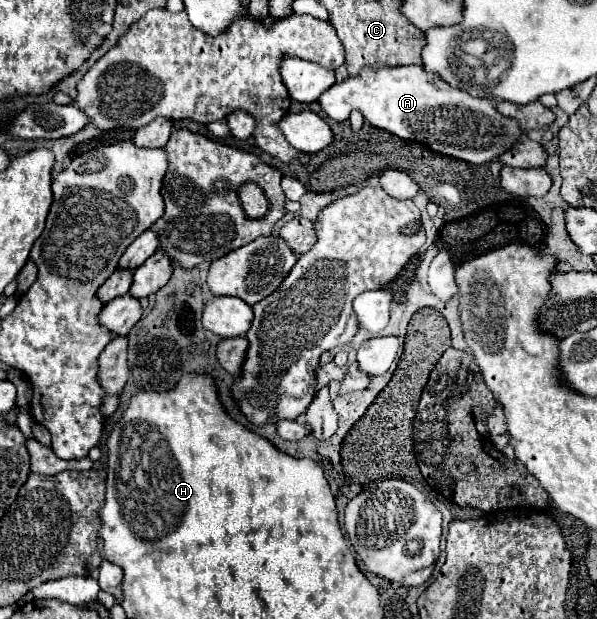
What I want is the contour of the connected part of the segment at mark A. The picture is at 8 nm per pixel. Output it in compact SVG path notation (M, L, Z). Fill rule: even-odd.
M421 65L381 67L381 69L363 67L357 73L357 77L347 77L345 81L329 87L329 91L323 91L319 97L319 105L335 121L347 121L353 109L361 111L365 121L369 121L377 129L385 129L385 131L389 131L389 133L393 133L405 141L415 141L415 143L427 145L429 149L433 149L433 153L461 159L461 161L467 161L471 165L481 165L481 163L493 161L495 157L505 153L521 135L517 121L507 119L501 113L497 113L491 99L471 97L469 93L465 93L457 87L451 87L445 81L437 79L435 75L425 73Z

